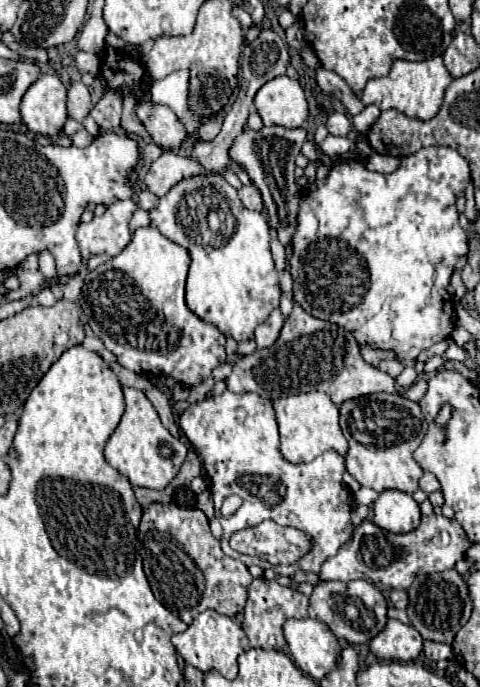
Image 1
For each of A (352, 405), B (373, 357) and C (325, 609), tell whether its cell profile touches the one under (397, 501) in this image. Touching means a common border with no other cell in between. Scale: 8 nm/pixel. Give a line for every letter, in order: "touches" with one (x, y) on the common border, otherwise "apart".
A: touches (397, 489)
B: apart
C: apart

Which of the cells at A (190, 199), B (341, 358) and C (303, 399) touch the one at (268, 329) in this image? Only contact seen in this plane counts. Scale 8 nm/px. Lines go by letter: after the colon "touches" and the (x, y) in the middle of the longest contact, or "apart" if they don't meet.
A: touches (263, 320)
B: touches (276, 337)
C: apart

